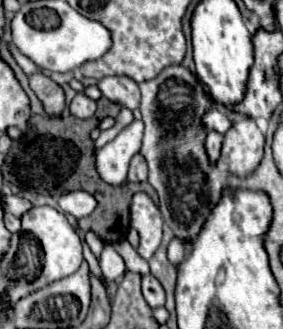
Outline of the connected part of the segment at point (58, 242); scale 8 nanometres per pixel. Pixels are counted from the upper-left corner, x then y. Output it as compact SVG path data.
M49 205L31 207L21 217L21 229L23 229L23 233L35 233L35 237L39 237L39 243L43 245L43 277L39 277L39 285L49 285L57 279L69 277L81 267L83 245L81 245L77 231L67 221L65 213L61 213Z

